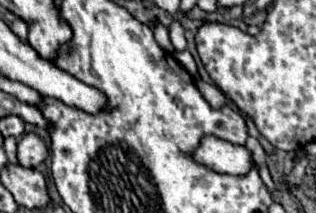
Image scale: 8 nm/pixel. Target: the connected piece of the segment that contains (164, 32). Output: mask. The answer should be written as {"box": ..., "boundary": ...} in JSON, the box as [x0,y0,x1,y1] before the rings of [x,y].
{"box":[153,25,175,54],"boundary":[[[159,25],[154,29],[153,32],[154,37],[160,47],[166,50],[166,52],[173,54],[175,52],[175,49],[169,38],[169,29],[162,25]]]}

